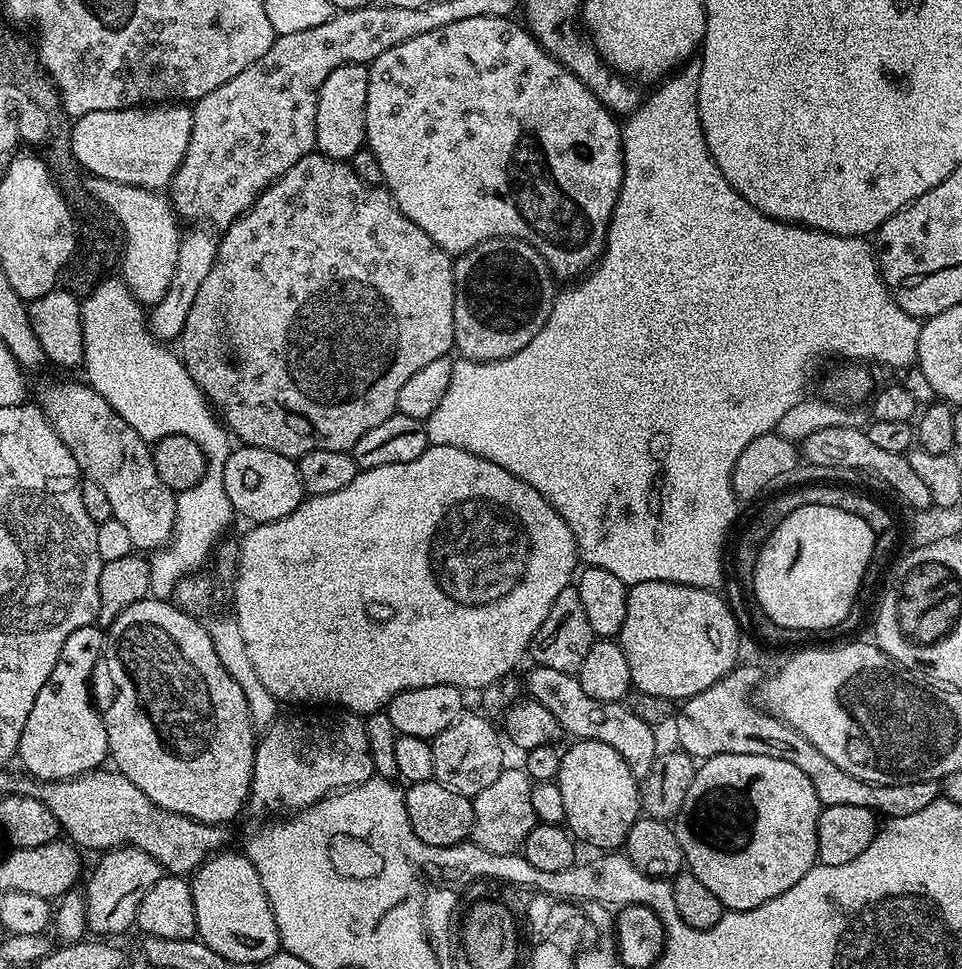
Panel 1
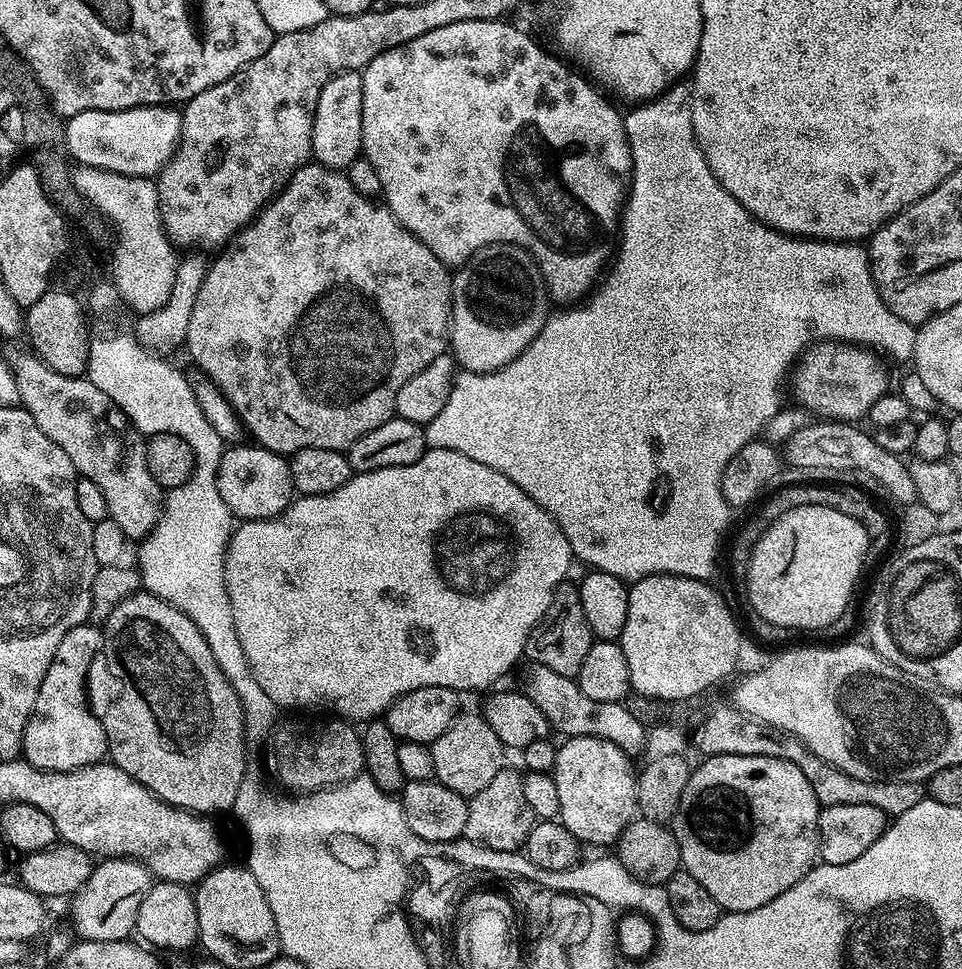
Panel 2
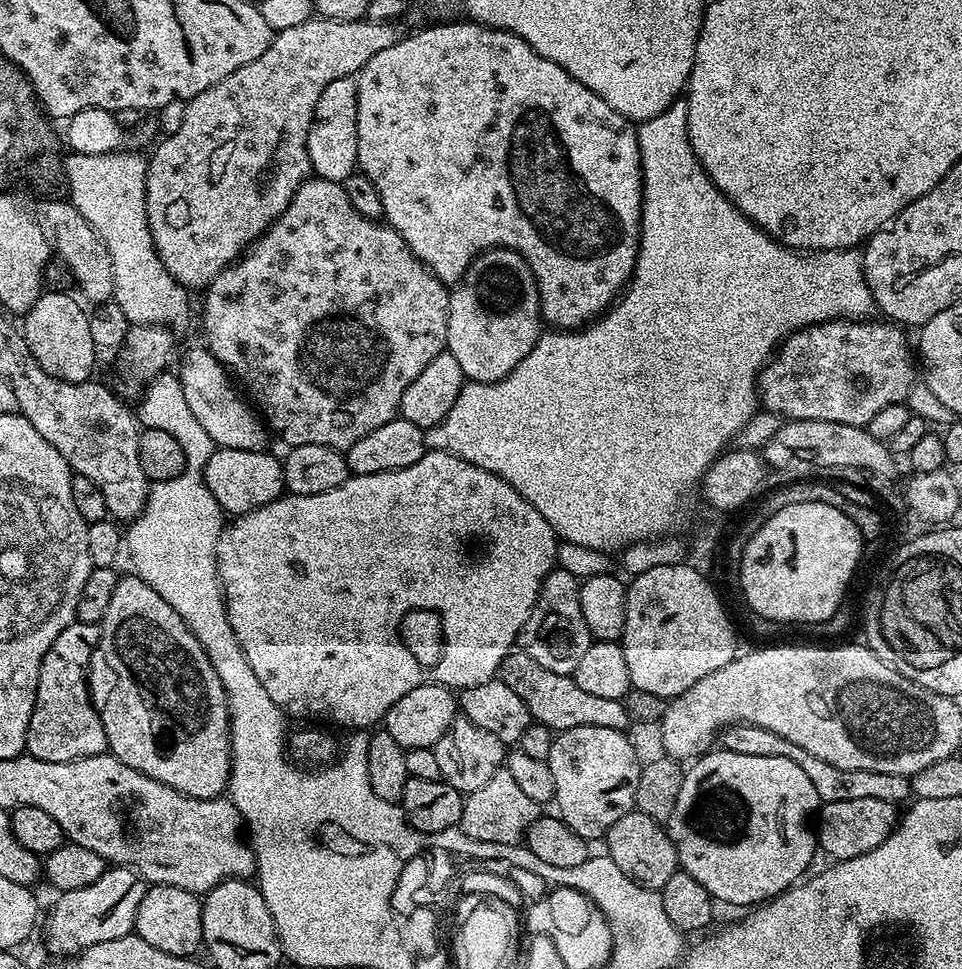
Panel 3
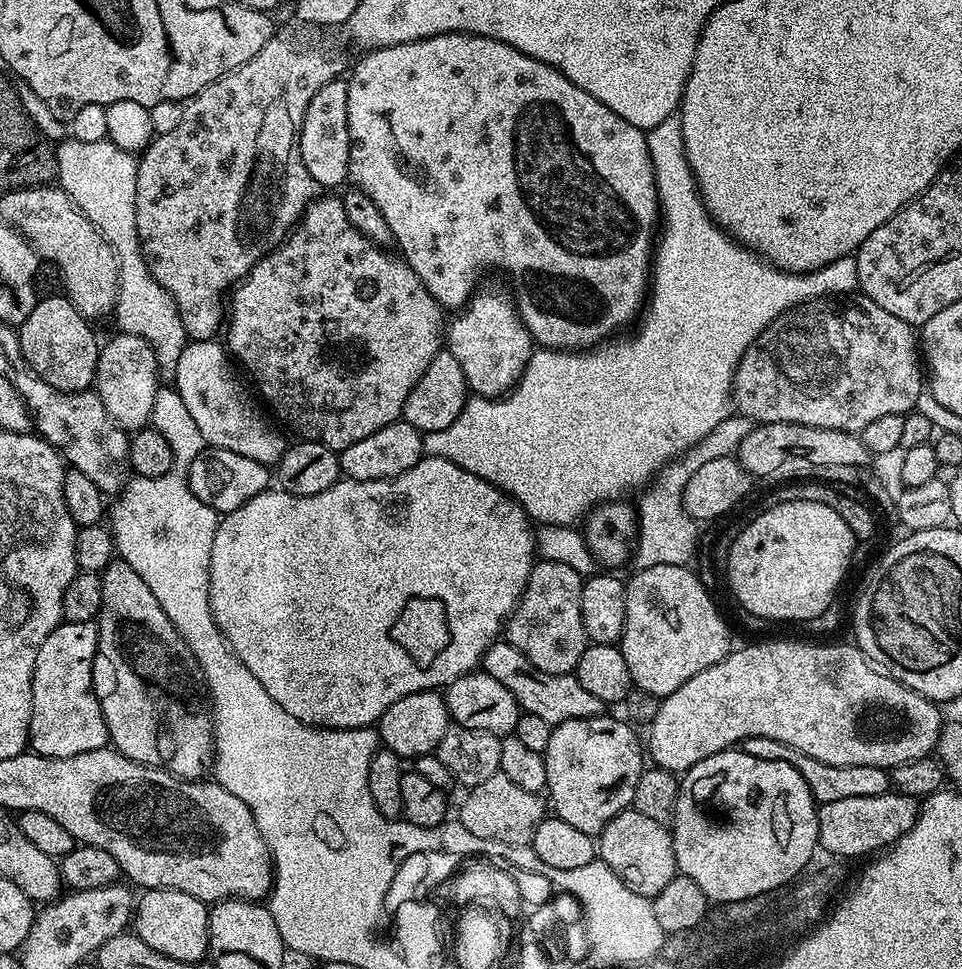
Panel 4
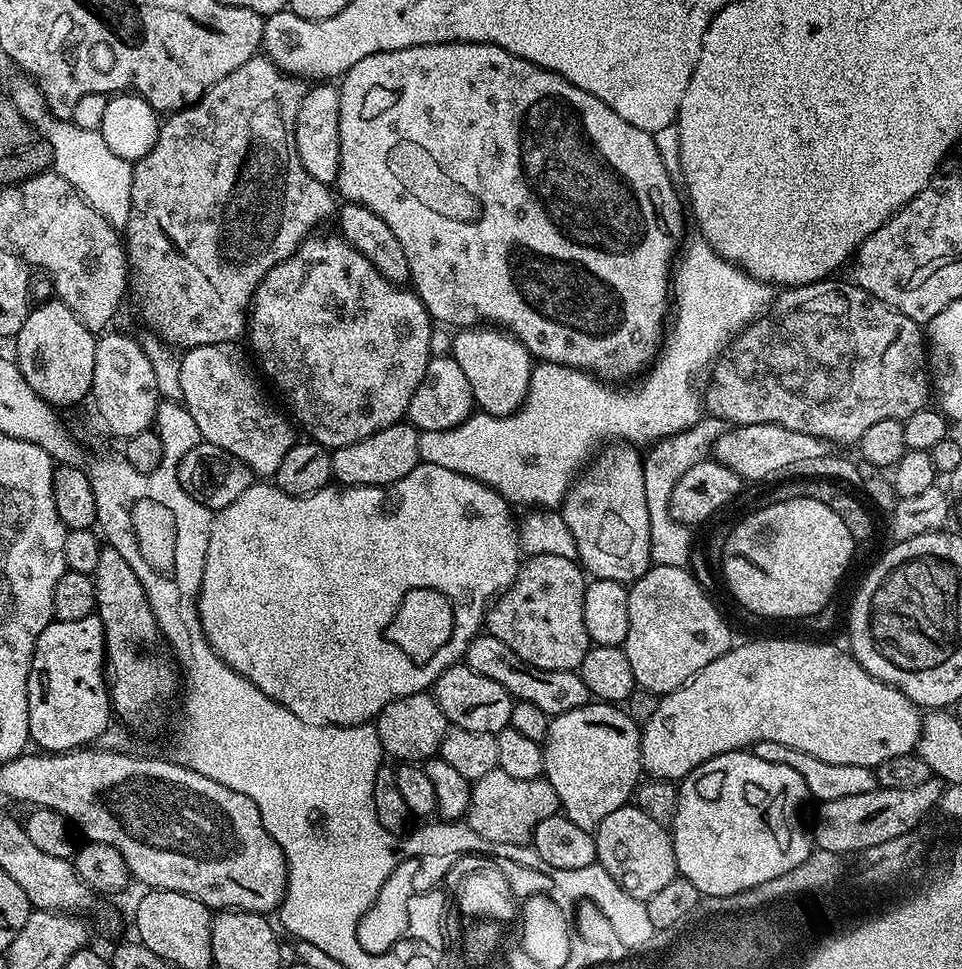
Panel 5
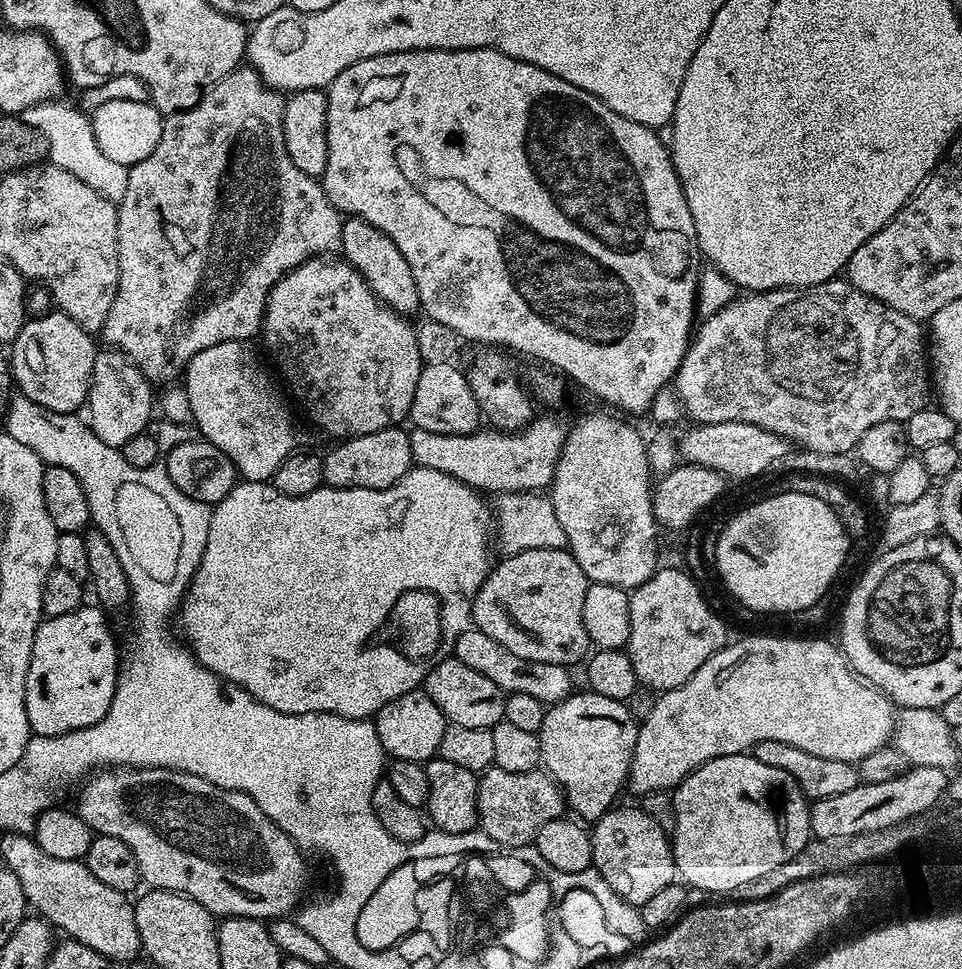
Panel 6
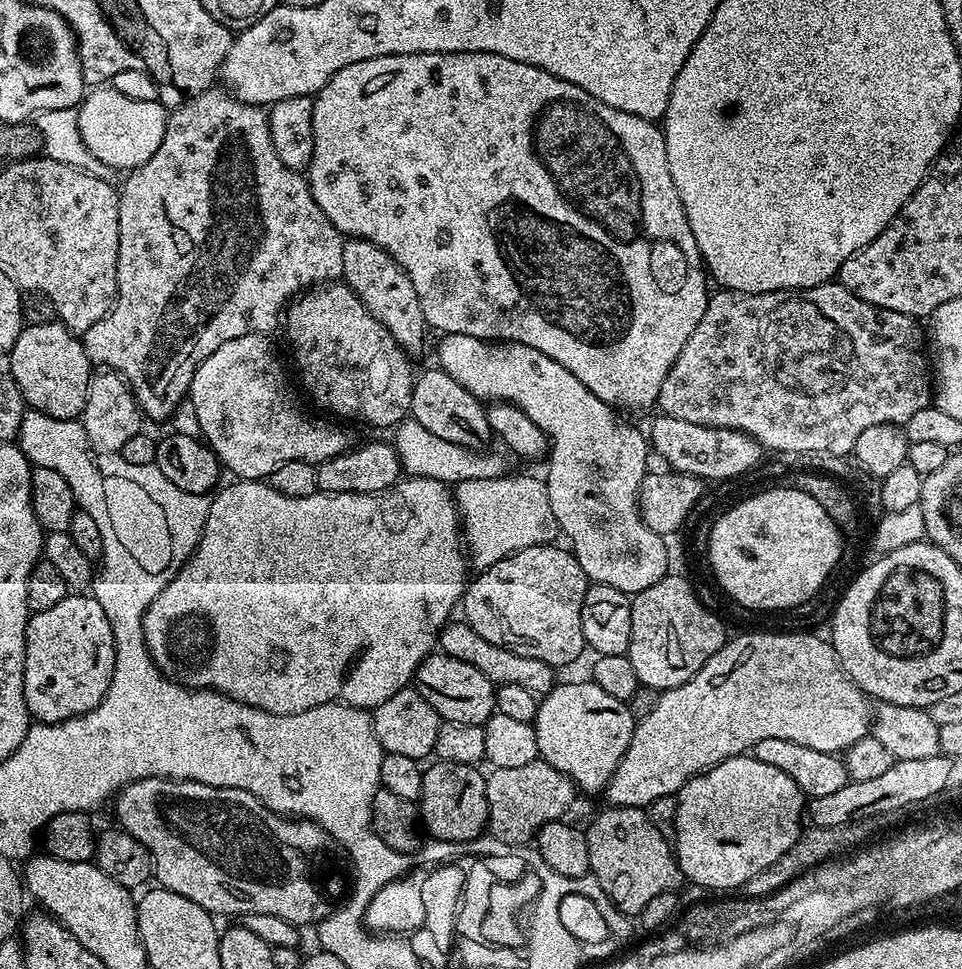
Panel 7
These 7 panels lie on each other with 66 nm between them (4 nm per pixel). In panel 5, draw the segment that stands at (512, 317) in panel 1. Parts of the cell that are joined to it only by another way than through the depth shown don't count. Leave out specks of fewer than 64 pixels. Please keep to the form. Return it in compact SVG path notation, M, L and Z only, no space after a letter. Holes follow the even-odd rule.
M473 326L459 329L452 340L450 354L462 366L475 407L491 416L509 416L524 405L532 381L534 357L516 336L496 326Z

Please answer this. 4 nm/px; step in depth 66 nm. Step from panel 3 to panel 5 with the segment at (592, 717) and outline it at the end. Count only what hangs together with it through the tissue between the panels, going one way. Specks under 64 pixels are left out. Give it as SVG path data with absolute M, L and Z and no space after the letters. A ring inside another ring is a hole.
M481 634L475 636L470 646L464 651L463 663L468 665L474 674L482 674L482 678L490 678L498 682L512 695L513 701L525 700L538 706L549 718L562 714L566 710L574 710L578 706L589 703L590 697L586 690L586 682L582 682L579 671L542 670L538 666L530 666L506 642L498 642L498 638Z

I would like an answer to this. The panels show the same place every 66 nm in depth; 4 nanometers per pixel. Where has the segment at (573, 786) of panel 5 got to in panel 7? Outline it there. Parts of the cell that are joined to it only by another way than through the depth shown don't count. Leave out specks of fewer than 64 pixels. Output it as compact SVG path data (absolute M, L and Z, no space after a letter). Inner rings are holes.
M591 678L576 680L573 684L557 683L536 706L534 727L539 759L569 776L581 793L603 793L608 787L608 779L612 777L618 762L630 746L637 723L625 701L606 694L606 690L602 690L602 686L598 686Z

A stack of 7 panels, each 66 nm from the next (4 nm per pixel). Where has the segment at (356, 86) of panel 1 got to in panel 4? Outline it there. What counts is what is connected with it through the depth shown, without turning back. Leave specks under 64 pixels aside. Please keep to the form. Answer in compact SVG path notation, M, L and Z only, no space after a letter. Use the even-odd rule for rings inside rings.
M337 78L322 86L322 90L318 90L314 98L310 98L300 127L302 162L306 162L306 170L310 170L310 178L314 178L316 185L324 190L336 190L336 187L339 189L348 180L350 128L346 118L347 97L347 79Z

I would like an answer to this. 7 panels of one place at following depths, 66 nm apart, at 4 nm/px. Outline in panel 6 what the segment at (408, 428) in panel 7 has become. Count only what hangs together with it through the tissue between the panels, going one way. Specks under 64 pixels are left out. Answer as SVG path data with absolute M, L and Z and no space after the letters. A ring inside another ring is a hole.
M544 416L533 419L528 427L518 432L477 430L469 436L434 434L430 430L413 427L408 432L412 463L417 468L442 470L450 478L469 484L481 494L502 492L535 492L551 485L556 463L564 449L565 425Z

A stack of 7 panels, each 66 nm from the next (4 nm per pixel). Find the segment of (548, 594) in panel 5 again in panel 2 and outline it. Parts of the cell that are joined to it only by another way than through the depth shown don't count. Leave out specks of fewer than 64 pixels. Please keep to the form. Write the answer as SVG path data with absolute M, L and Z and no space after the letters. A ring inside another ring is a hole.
M565 582L556 587L556 593L553 594L550 604L546 606L546 612L528 635L524 656L533 664L550 666L550 670L558 674L576 678L582 670L582 662L586 654L590 654L590 646L593 642L594 637L586 622L586 614L582 614L580 589L575 583Z

